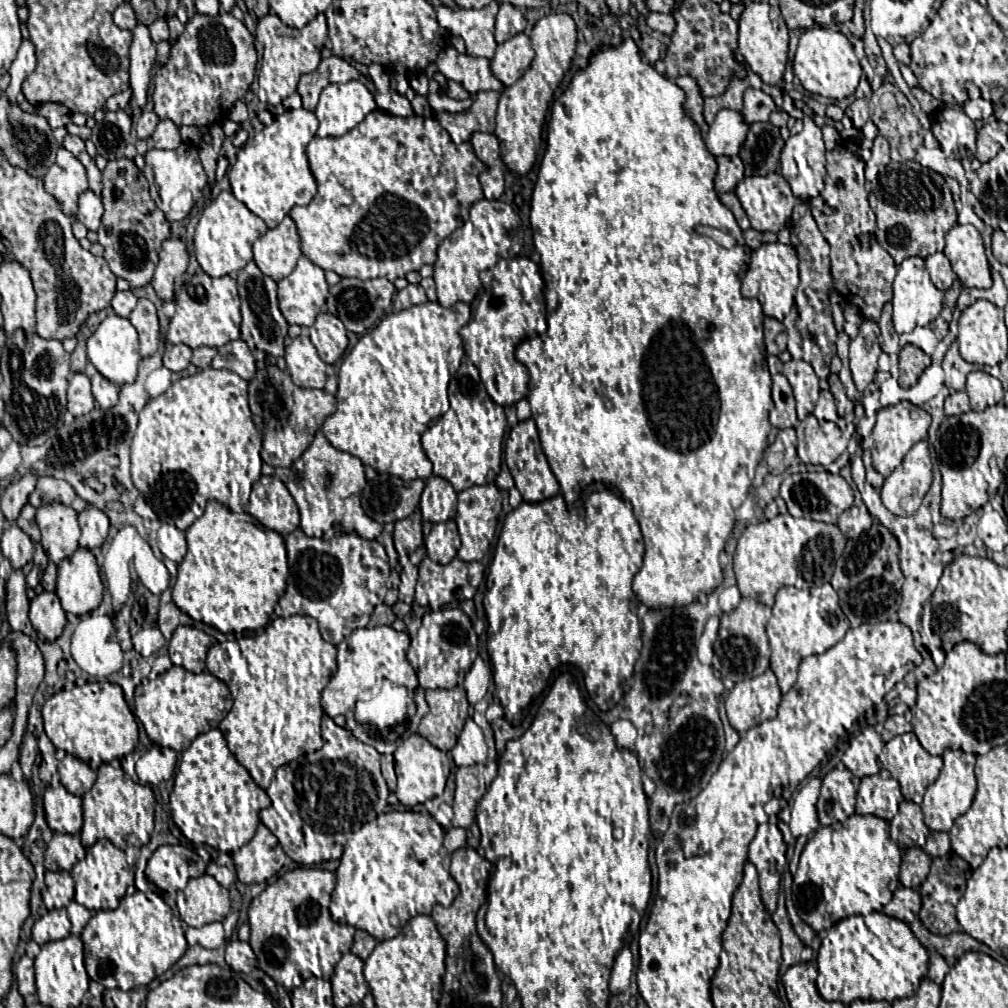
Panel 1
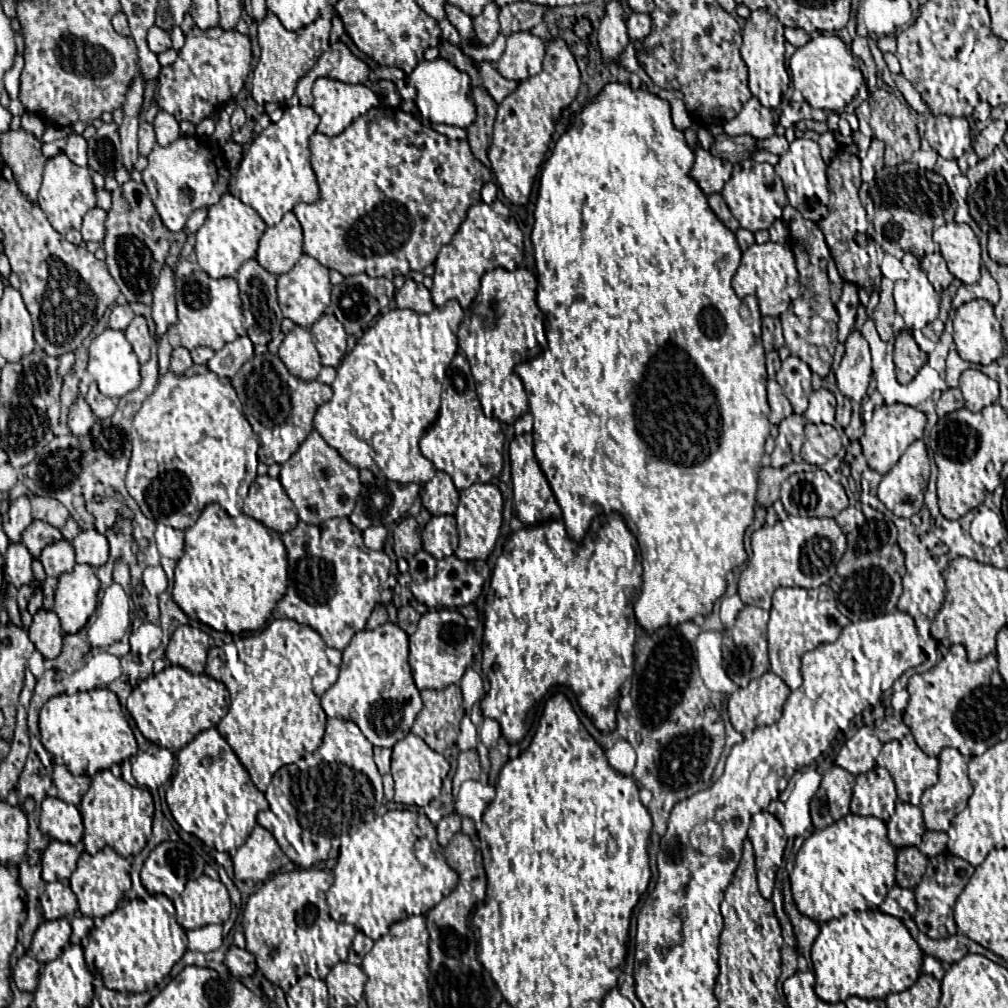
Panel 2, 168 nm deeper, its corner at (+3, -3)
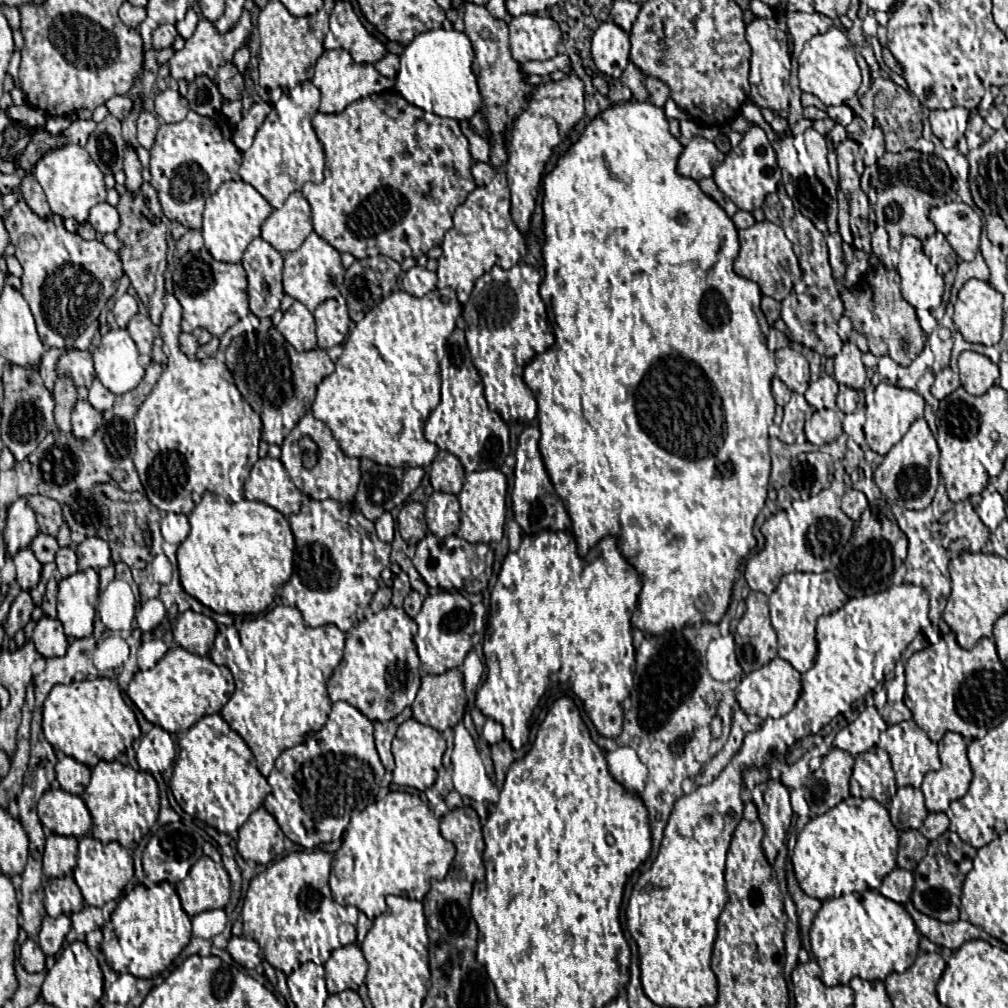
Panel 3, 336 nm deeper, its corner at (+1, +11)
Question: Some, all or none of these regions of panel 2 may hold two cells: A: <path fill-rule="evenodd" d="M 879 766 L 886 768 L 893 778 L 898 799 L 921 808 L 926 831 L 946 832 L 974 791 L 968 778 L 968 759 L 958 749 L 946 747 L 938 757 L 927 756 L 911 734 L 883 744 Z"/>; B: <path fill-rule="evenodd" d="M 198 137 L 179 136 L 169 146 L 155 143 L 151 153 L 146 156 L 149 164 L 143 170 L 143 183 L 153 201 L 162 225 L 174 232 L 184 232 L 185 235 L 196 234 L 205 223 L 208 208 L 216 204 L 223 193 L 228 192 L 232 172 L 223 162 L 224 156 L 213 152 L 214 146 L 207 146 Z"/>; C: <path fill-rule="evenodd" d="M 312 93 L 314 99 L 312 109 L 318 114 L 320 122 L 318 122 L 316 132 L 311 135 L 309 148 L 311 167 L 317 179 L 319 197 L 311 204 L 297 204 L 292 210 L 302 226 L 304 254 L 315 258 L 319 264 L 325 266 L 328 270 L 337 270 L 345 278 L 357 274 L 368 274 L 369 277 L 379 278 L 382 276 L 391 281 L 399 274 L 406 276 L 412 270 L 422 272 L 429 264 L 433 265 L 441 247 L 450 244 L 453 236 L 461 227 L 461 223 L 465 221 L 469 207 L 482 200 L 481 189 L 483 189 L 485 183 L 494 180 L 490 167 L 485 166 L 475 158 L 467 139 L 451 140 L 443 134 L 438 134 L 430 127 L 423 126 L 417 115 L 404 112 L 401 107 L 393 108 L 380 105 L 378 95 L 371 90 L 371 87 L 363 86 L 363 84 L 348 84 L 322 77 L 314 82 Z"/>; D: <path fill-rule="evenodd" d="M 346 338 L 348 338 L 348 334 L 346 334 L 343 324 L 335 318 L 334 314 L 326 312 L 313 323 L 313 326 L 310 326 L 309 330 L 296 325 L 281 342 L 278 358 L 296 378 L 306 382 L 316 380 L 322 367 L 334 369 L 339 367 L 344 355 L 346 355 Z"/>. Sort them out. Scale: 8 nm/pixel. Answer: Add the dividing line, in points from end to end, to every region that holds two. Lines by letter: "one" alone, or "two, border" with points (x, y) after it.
A: two, border (938, 757), (937, 781), (920, 796), (920, 806)
B: two, border (207, 209), (204, 206), (198, 208), (184, 222), (183, 231)
C: two, border (379, 105), (371, 107), (359, 115), (347, 127), (335, 135), (326, 135), (316, 131)
D: two, border (309, 330), (315, 348), (322, 366)

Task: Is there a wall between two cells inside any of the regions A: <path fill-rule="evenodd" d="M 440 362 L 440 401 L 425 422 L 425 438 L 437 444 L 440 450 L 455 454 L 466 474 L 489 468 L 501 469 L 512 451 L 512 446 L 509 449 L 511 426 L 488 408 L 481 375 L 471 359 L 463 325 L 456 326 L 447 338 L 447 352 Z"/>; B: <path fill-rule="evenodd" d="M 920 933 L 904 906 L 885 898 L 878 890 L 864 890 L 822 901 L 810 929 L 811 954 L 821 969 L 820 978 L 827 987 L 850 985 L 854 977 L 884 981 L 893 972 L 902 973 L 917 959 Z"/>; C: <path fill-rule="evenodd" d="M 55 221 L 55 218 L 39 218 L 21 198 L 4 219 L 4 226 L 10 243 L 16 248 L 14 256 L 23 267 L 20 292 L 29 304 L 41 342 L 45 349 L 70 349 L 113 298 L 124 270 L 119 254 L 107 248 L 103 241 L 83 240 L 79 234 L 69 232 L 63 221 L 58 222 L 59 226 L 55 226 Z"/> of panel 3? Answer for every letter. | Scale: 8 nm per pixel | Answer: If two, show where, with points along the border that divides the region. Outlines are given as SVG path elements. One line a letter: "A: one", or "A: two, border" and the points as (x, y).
A: one
B: one
C: one

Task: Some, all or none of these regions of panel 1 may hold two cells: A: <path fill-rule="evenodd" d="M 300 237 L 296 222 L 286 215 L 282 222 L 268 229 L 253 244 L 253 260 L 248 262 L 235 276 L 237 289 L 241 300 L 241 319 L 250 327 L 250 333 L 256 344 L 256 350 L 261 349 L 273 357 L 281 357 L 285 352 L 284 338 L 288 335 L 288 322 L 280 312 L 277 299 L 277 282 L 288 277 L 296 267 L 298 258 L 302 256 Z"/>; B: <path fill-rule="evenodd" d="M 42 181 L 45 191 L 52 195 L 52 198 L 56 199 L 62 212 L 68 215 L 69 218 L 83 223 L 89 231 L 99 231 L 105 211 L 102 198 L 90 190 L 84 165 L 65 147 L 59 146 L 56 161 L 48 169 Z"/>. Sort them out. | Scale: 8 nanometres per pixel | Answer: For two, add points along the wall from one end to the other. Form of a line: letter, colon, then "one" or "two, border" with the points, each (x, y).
A: two, border (253, 259), (255, 264), (265, 274), (277, 281)
B: two, border (89, 190), (78, 198), (74, 218)

